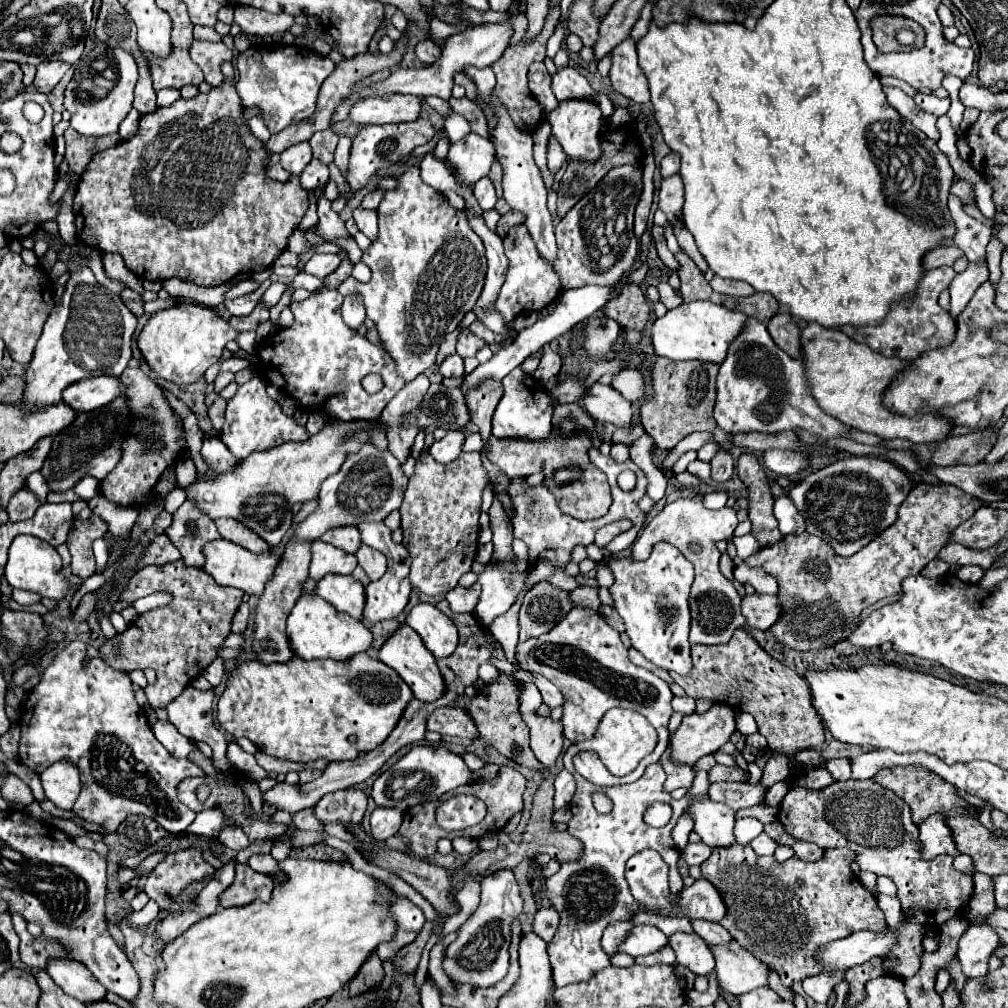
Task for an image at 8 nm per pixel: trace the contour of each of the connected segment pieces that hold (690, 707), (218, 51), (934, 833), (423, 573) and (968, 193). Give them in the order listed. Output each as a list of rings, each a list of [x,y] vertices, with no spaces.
[[[674,697],[672,699],[672,707],[674,707],[674,711],[680,711],[684,715],[690,715],[696,709],[696,701],[690,699],[690,697]]]
[[[194,40],[190,47],[190,57],[202,67],[206,81],[212,87],[218,87],[224,83],[222,75],[222,63],[232,61],[234,53],[224,43],[208,43],[208,41]]]
[[[942,815],[928,817],[920,827],[920,857],[934,859],[938,855],[958,855],[958,849],[952,841],[952,833],[944,823]]]
[[[428,449],[420,453],[420,459],[416,461],[414,473],[410,477],[410,485],[404,493],[404,501],[400,505],[400,515],[402,515],[402,531],[404,531],[404,547],[408,549],[412,557],[412,567],[410,567],[410,583],[416,591],[430,595],[430,597],[440,597],[454,589],[458,585],[458,579],[470,571],[474,559],[476,559],[476,549],[478,549],[478,533],[480,533],[480,501],[482,501],[482,489],[488,483],[488,473],[482,465],[480,453],[462,453],[458,459],[452,463],[438,463],[430,457]]]
[[[958,179],[958,181],[952,185],[950,193],[956,195],[956,197],[960,197],[964,203],[972,203],[974,191],[972,191],[972,185],[970,185],[968,181],[964,181],[964,179]]]

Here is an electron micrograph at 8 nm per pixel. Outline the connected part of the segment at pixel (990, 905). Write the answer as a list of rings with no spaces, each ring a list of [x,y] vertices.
[[[984,873],[974,875],[974,895],[970,897],[970,909],[972,909],[972,919],[976,919],[972,923],[978,923],[984,915],[996,909],[992,879],[986,877]]]

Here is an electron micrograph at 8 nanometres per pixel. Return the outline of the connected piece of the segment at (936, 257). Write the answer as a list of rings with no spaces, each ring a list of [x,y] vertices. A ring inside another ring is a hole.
[[[956,245],[950,247],[936,247],[932,249],[926,257],[924,257],[924,267],[926,269],[934,269],[934,267],[942,267],[942,265],[954,265],[956,259],[964,257],[962,249],[958,249]]]

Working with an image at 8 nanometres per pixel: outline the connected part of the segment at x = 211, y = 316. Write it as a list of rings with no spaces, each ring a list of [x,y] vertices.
[[[186,301],[150,315],[148,323],[138,335],[138,349],[142,351],[150,369],[156,371],[162,379],[178,385],[190,385],[204,377],[206,369],[220,359],[224,345],[232,339],[237,339],[239,347],[246,353],[258,351],[256,331],[234,331],[232,325],[224,321],[214,309]]]

